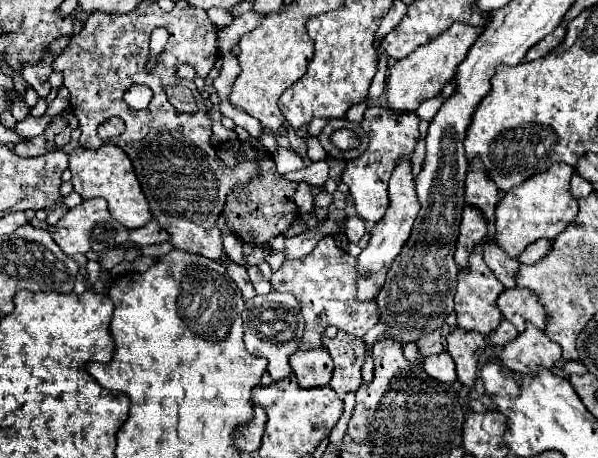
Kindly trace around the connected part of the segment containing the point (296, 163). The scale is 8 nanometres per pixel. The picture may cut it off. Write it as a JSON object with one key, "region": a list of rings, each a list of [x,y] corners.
{"region":[[[280,145],[277,146],[273,159],[276,169],[281,175],[304,168],[303,158],[300,155],[292,149]]]}

